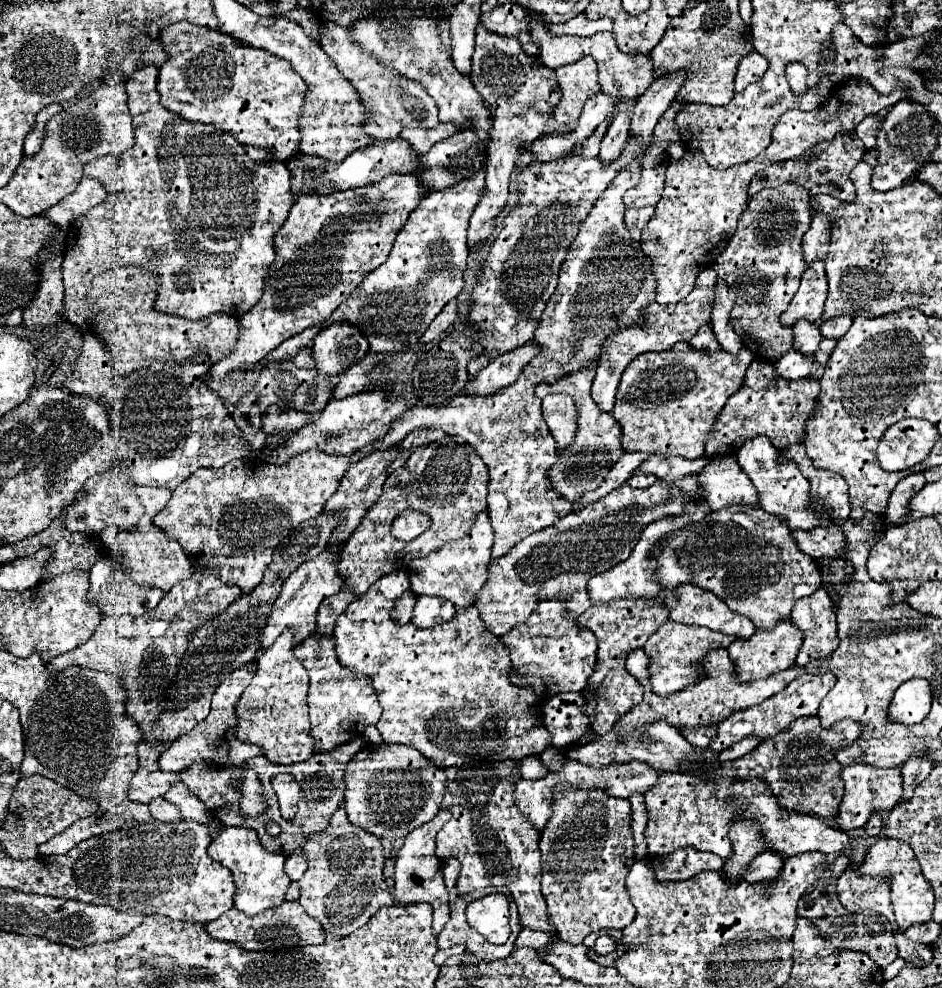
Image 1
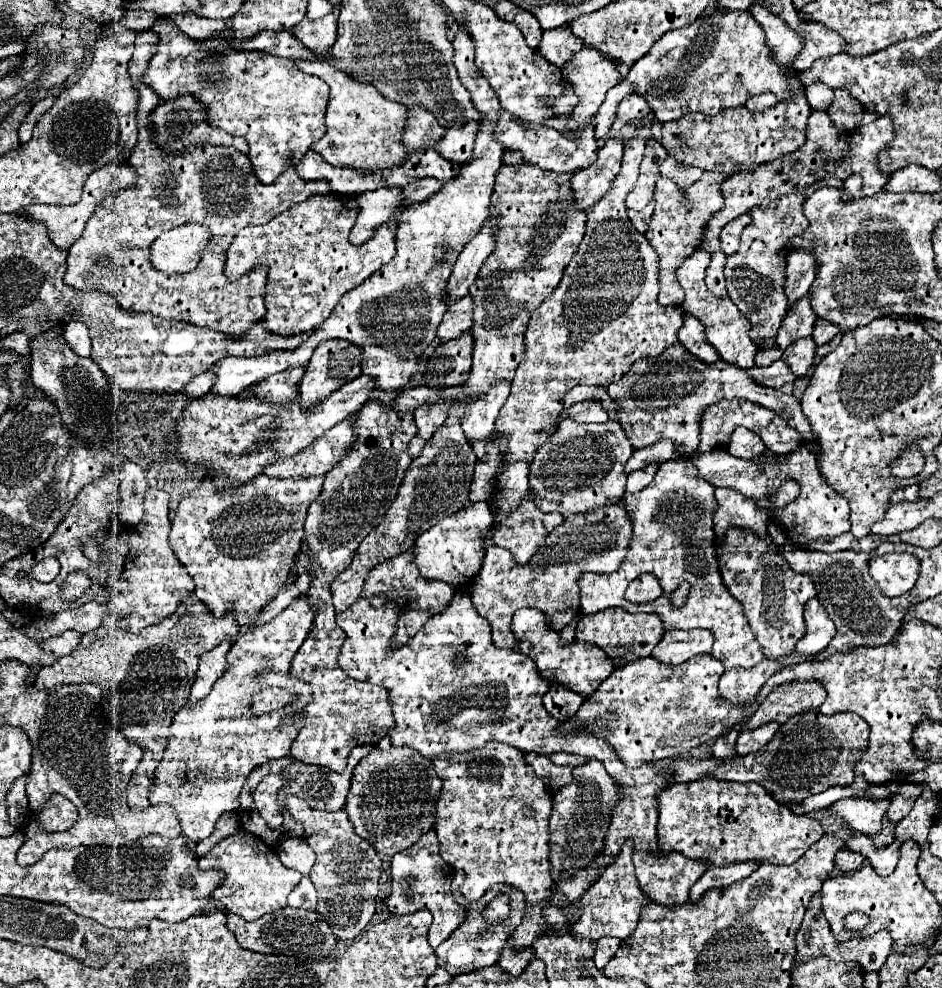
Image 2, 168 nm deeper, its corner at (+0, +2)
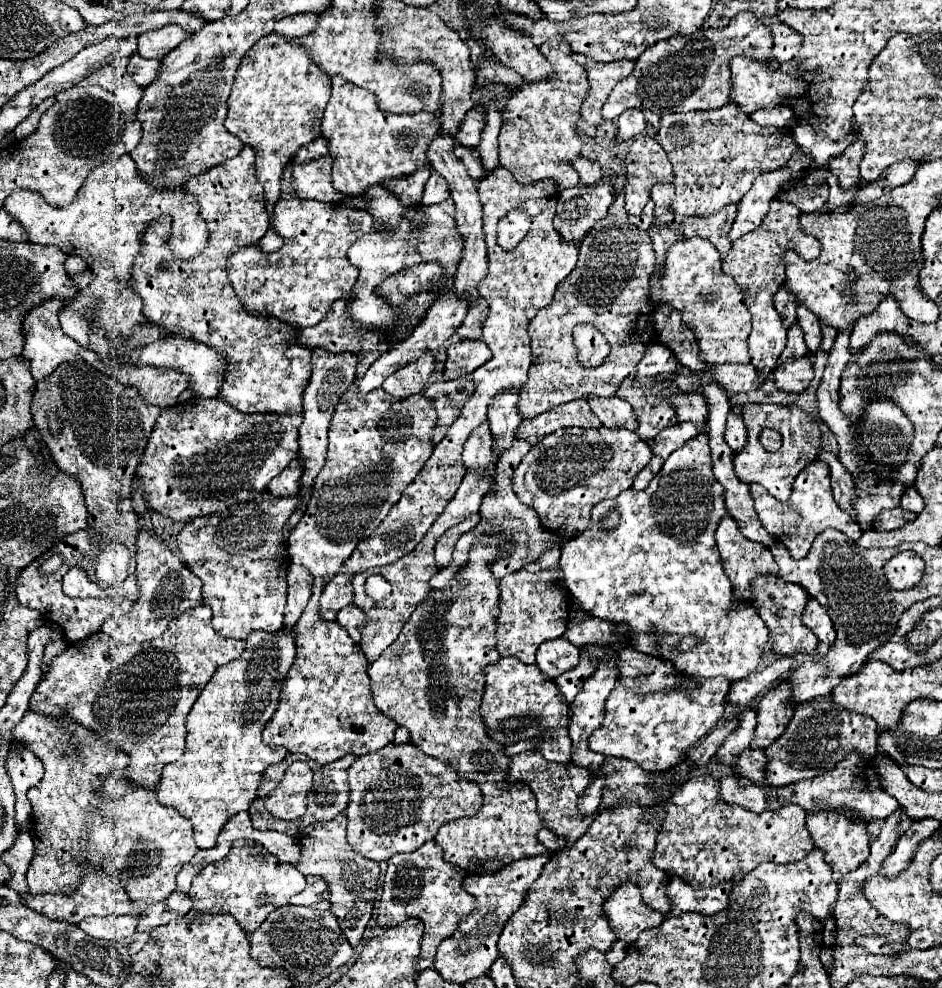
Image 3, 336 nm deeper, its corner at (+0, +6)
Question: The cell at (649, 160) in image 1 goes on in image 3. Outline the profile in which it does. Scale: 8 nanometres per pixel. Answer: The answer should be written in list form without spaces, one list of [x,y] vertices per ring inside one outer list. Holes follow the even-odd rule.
[[[635,138],[627,154],[627,184],[625,184],[625,210],[641,214],[649,202],[651,186],[661,180],[671,180],[671,162],[663,146],[655,138]]]

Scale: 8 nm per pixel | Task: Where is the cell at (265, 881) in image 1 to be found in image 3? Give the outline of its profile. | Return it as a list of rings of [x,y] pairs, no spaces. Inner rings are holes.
[[[235,840],[231,846],[231,852],[217,860],[207,864],[205,868],[201,868],[201,872],[193,878],[191,884],[191,898],[193,898],[193,914],[189,912],[187,916],[195,916],[199,912],[229,912],[245,932],[253,932],[275,908],[289,904],[289,898],[293,894],[299,894],[305,888],[305,876],[291,864],[283,864],[279,862],[273,854],[269,854],[259,842],[255,840]]]

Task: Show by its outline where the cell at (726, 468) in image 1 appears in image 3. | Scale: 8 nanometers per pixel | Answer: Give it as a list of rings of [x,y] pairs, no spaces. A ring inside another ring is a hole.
[[[725,514],[725,516],[723,516],[723,522],[719,522],[719,528],[717,528],[717,532],[715,532],[715,540],[717,540],[717,548],[719,548],[719,554],[721,554],[721,562],[723,562],[725,574],[729,576],[729,580],[731,580],[731,584],[733,584],[733,588],[735,588],[735,598],[745,600],[745,602],[751,602],[751,600],[753,600],[751,590],[749,590],[751,580],[753,580],[755,576],[759,576],[759,574],[767,574],[767,572],[777,574],[777,572],[779,572],[775,560],[773,560],[771,550],[769,550],[767,546],[763,546],[763,544],[757,544],[757,542],[747,540],[747,538],[739,532],[737,522],[735,522],[729,514]]]

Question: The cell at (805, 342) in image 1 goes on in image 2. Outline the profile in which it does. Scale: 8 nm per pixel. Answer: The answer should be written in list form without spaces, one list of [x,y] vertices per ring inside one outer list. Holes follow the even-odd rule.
[[[801,338],[783,352],[783,360],[787,360],[787,366],[791,368],[791,372],[795,372],[795,378],[805,378],[809,374],[815,350],[817,344],[811,338]]]

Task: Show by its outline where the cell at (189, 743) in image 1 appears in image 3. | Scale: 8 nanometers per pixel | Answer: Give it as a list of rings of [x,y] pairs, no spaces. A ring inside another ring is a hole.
[[[281,628],[277,632],[263,632],[255,630],[245,638],[245,650],[243,656],[223,664],[215,670],[215,676],[207,682],[207,688],[199,694],[195,700],[185,726],[187,726],[187,746],[183,756],[167,764],[161,772],[161,782],[155,790],[157,800],[165,806],[173,806],[183,816],[187,816],[193,822],[193,838],[199,848],[213,848],[219,830],[223,824],[237,812],[247,810],[251,800],[257,796],[257,788],[261,782],[263,770],[273,764],[281,762],[287,756],[287,750],[283,746],[269,746],[263,742],[261,732],[273,712],[279,704],[279,692],[283,686],[283,680],[295,660],[295,632],[293,628]]]

